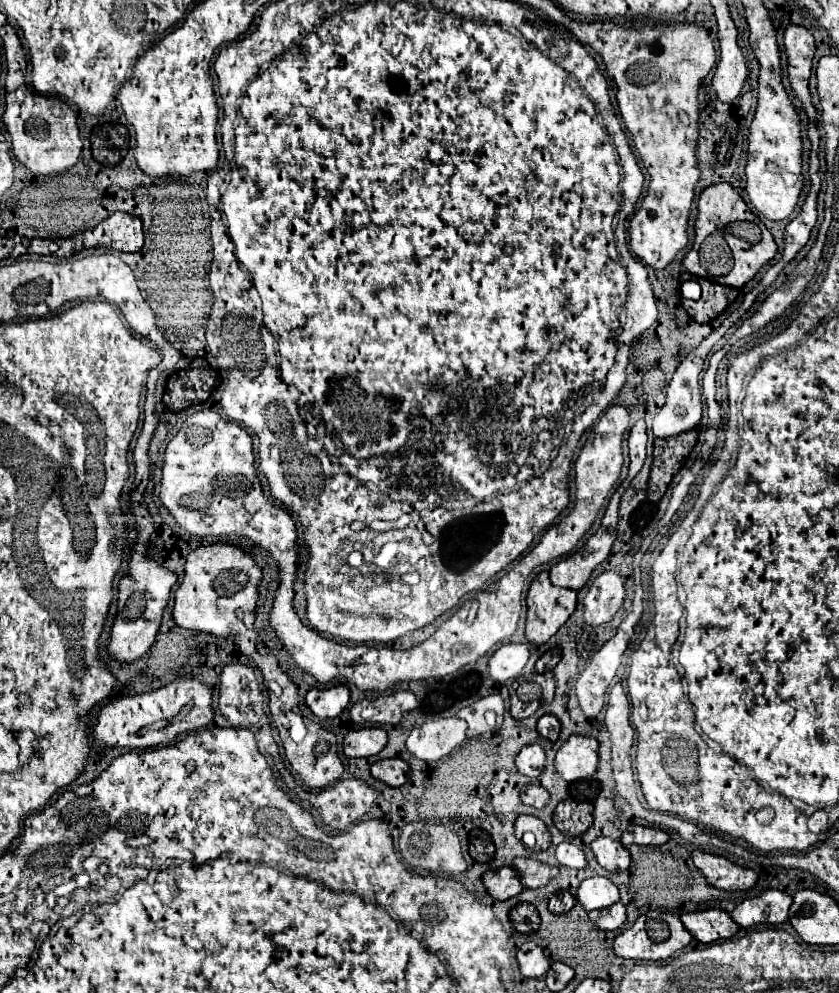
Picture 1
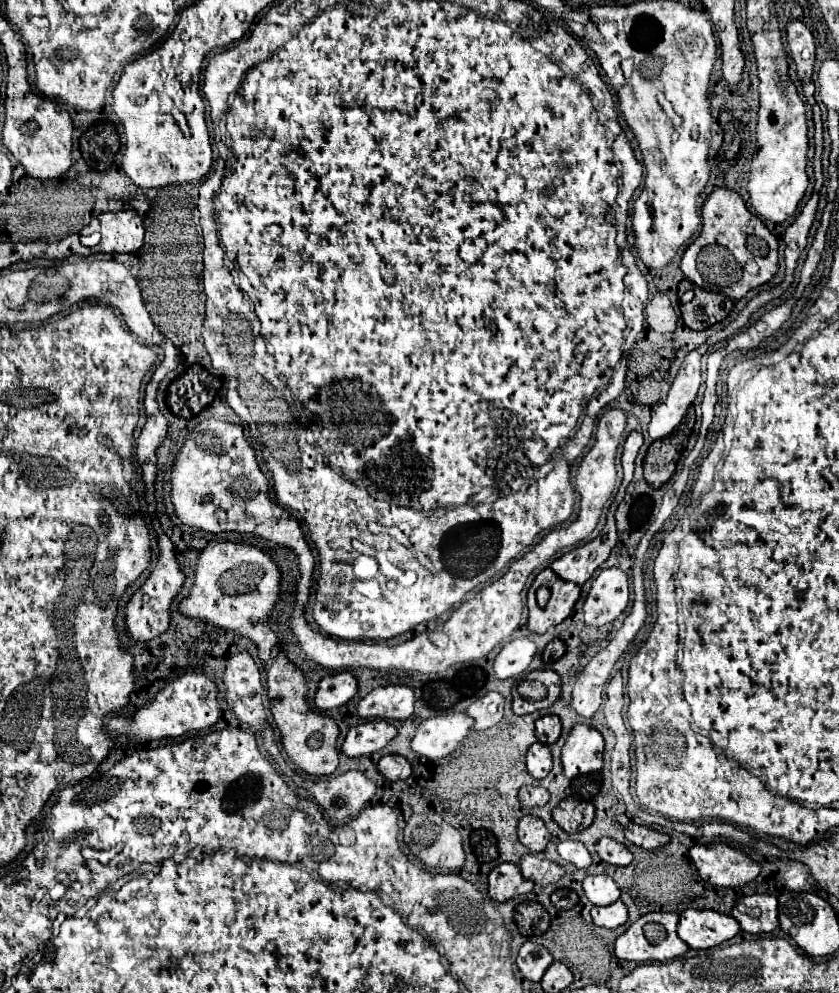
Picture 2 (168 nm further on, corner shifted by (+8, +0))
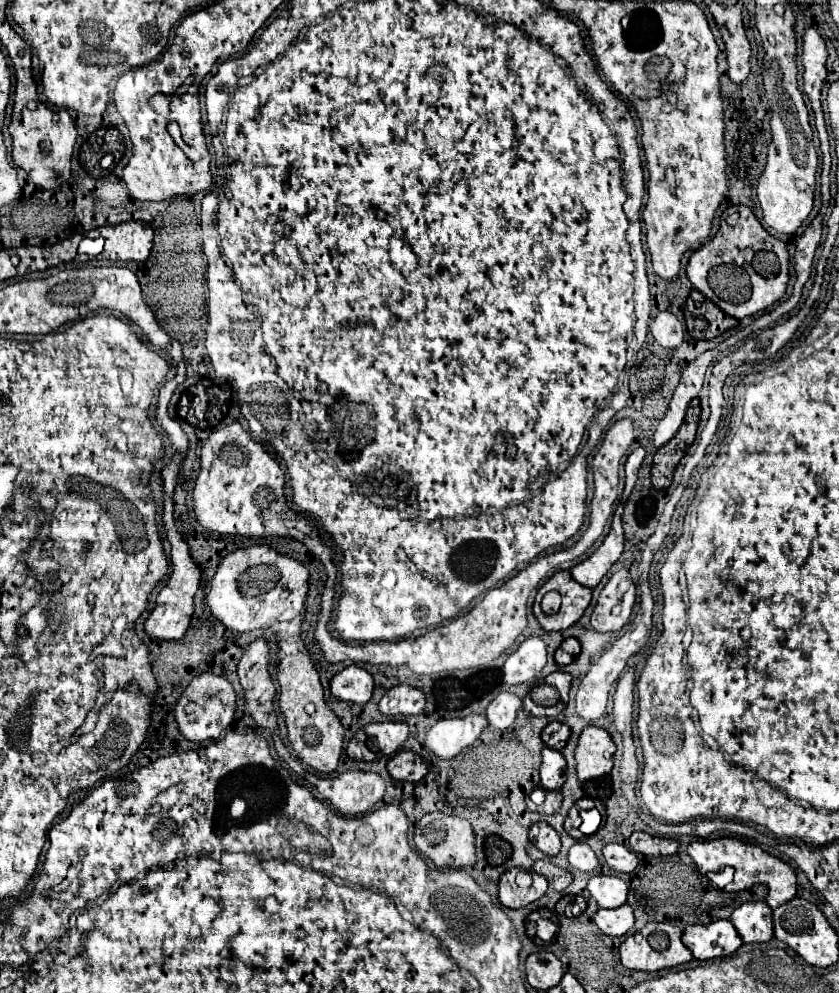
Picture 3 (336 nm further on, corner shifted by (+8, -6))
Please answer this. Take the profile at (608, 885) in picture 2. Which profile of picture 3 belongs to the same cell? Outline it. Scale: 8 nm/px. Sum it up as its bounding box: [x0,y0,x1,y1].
[588,875,628,909]

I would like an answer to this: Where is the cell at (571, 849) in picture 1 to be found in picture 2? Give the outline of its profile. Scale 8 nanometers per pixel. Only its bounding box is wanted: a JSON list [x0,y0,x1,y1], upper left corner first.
[558,841,592,869]

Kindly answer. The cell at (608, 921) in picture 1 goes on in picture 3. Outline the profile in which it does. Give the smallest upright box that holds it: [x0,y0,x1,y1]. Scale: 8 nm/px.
[594,905,634,937]

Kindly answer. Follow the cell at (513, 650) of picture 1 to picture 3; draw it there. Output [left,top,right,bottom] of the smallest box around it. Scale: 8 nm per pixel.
[502,637,546,685]

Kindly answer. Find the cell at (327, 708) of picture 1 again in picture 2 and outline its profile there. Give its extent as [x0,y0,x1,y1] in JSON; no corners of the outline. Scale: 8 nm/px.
[314,673,358,711]

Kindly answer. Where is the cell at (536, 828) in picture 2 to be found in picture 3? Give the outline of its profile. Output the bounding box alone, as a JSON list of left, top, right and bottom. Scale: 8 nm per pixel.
[528,821,560,855]

